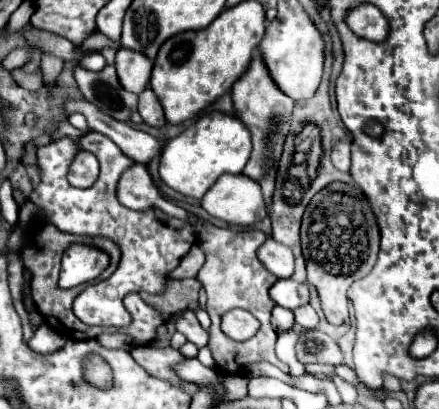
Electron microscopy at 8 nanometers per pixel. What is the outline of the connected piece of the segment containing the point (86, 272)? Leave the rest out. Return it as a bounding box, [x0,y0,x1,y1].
[58,245,110,289]

